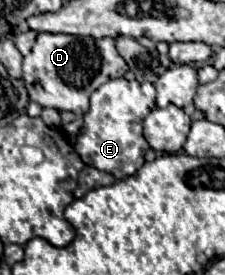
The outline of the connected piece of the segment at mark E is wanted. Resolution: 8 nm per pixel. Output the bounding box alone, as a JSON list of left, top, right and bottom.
[76,78,156,180]

